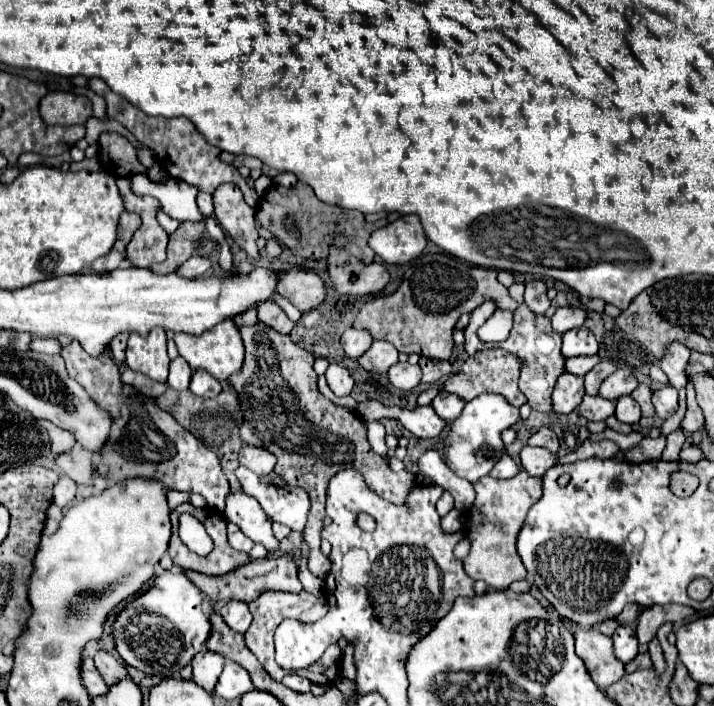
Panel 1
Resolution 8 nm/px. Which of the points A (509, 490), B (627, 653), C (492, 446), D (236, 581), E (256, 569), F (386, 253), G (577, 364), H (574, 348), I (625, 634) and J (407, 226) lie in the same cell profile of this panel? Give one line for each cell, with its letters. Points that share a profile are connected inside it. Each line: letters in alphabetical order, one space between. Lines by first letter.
A
B I
C
D E
F J
G
H

